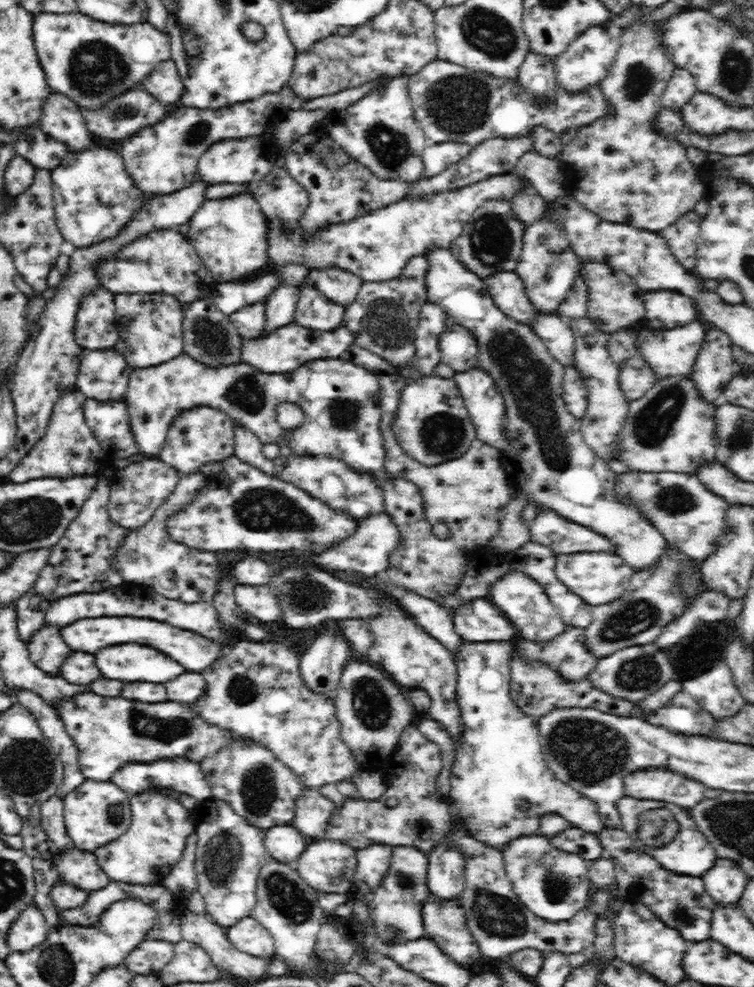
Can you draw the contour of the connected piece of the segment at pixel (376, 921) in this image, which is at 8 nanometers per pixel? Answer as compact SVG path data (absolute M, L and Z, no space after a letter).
M394 846L389 868L380 886L373 890L367 901L369 916L377 934L385 940L418 940L425 938L422 906L432 895L427 886L427 854L414 846Z

